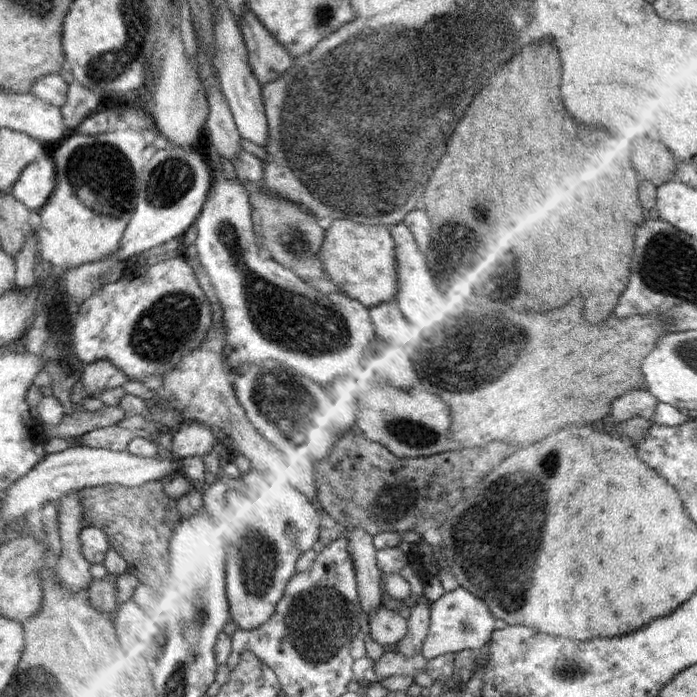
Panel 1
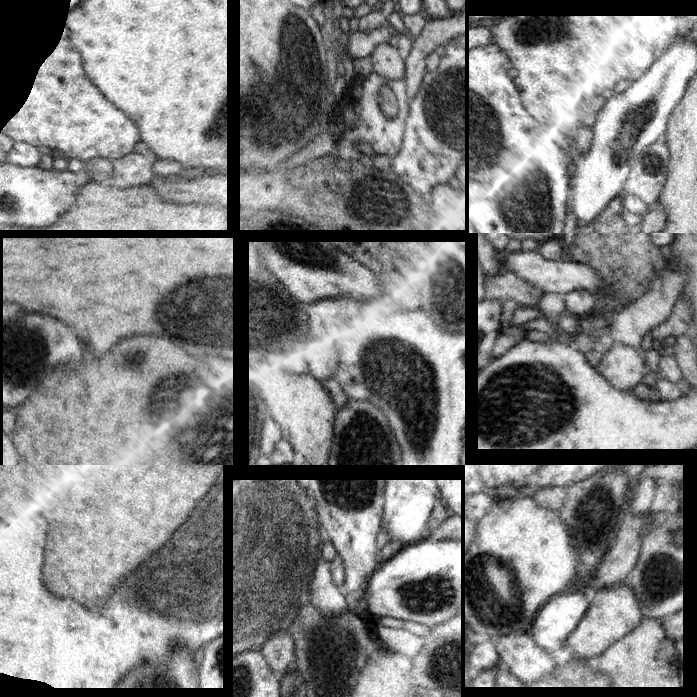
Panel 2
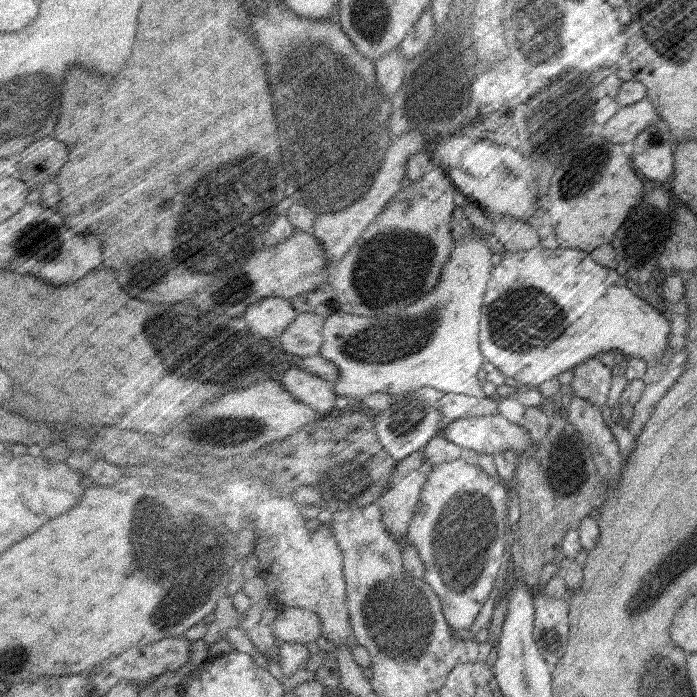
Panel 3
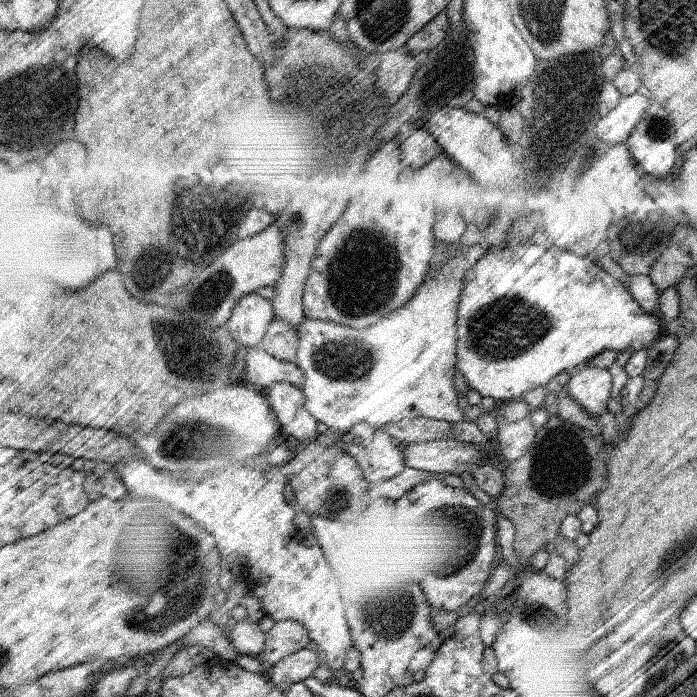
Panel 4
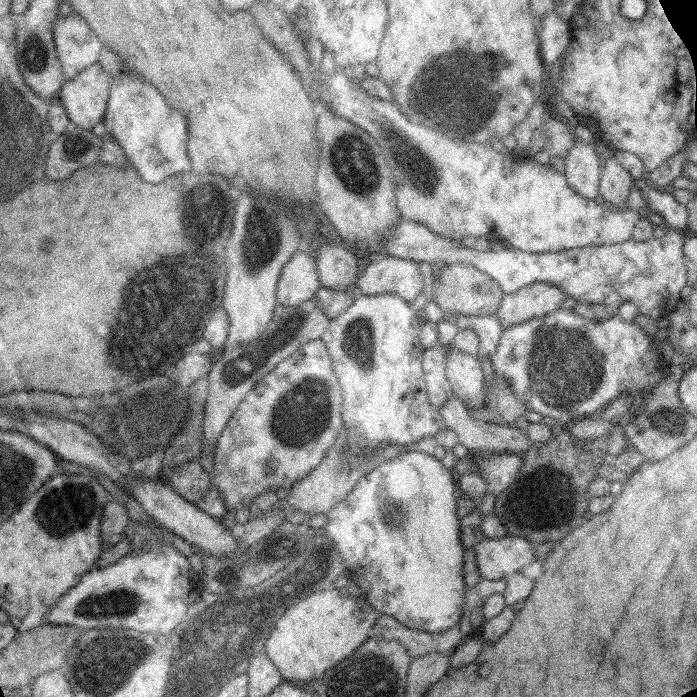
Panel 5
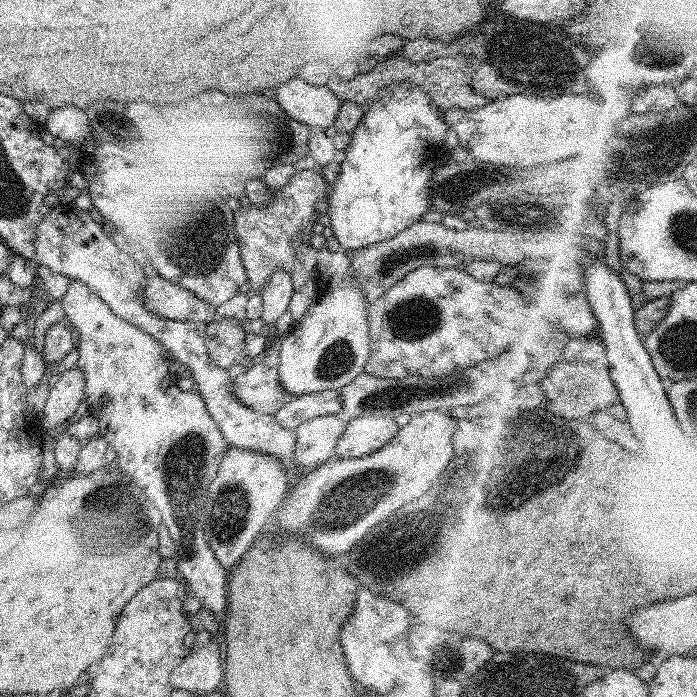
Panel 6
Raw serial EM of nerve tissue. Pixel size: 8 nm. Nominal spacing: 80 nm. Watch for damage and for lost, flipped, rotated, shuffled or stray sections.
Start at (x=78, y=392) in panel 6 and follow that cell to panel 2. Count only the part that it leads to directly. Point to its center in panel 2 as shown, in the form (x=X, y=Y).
(x=389, y=61)

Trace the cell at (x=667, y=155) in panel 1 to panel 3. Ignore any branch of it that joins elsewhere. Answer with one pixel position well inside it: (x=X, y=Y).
(x=39, y=163)

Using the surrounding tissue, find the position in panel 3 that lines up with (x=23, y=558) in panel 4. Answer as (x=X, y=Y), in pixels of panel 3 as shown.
(x=30, y=558)

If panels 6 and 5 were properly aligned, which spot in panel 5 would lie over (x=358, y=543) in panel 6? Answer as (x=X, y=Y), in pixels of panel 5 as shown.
(x=229, y=198)

